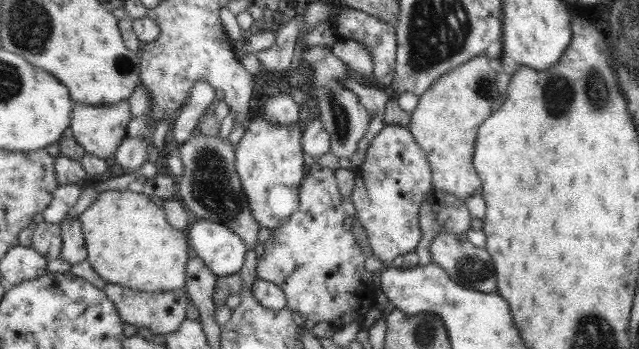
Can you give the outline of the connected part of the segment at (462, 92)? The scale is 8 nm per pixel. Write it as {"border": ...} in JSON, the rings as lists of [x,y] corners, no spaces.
{"border":[[[485,55],[473,57],[464,64],[457,65],[451,72],[441,76],[437,85],[432,85],[423,95],[414,111],[411,112],[409,128],[416,136],[417,143],[428,153],[429,163],[432,169],[433,190],[450,193],[461,201],[467,199],[471,193],[475,193],[477,187],[481,187],[472,166],[477,128],[485,117],[492,116],[491,103],[499,99],[497,87],[495,87],[495,73],[489,67],[488,58]]]}

